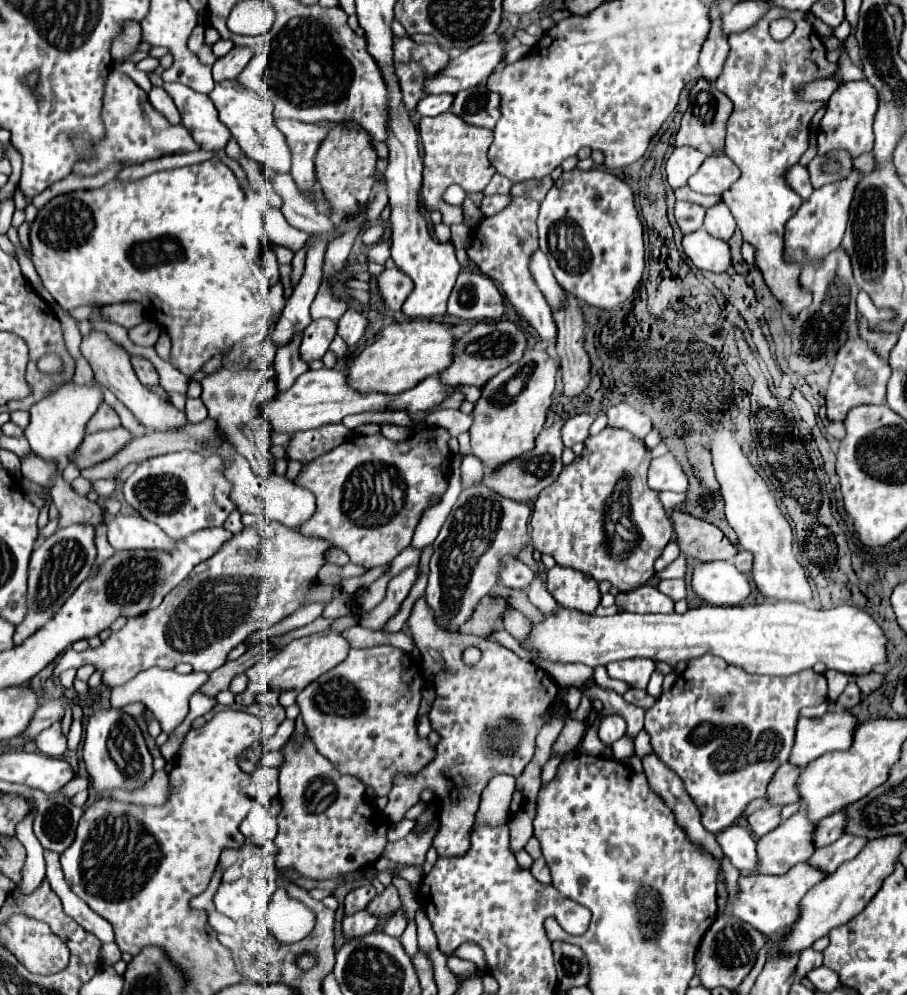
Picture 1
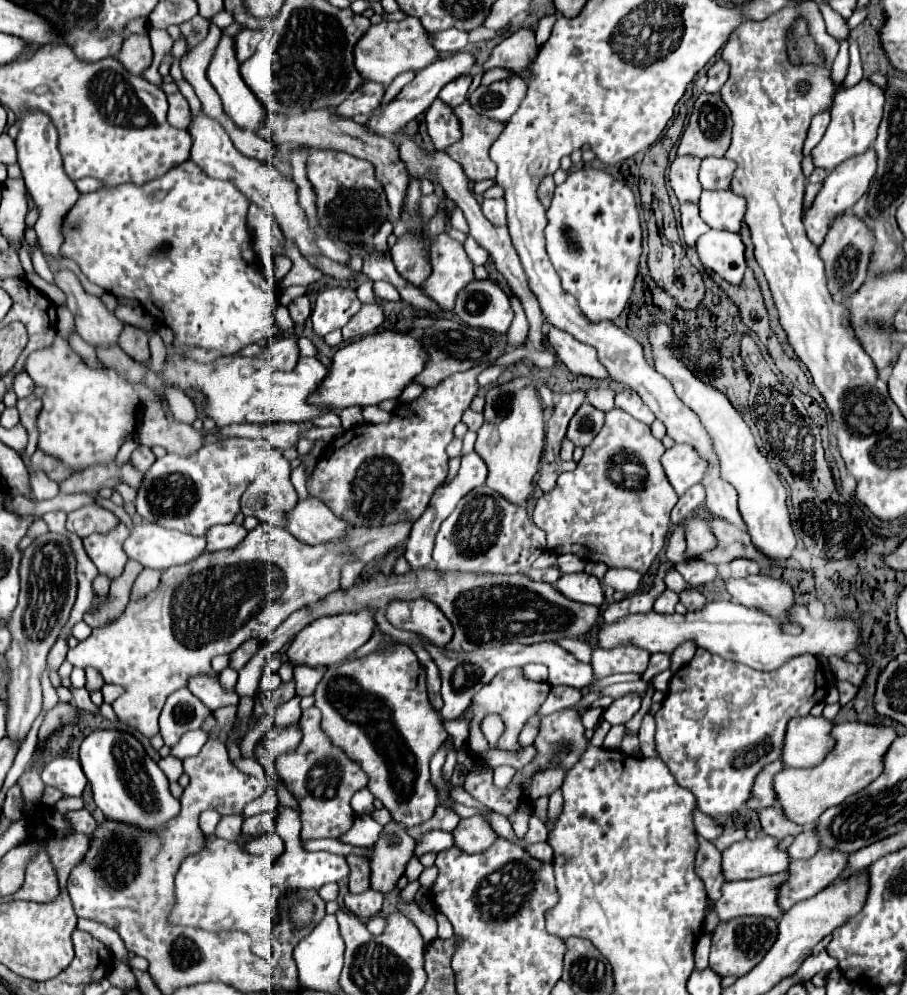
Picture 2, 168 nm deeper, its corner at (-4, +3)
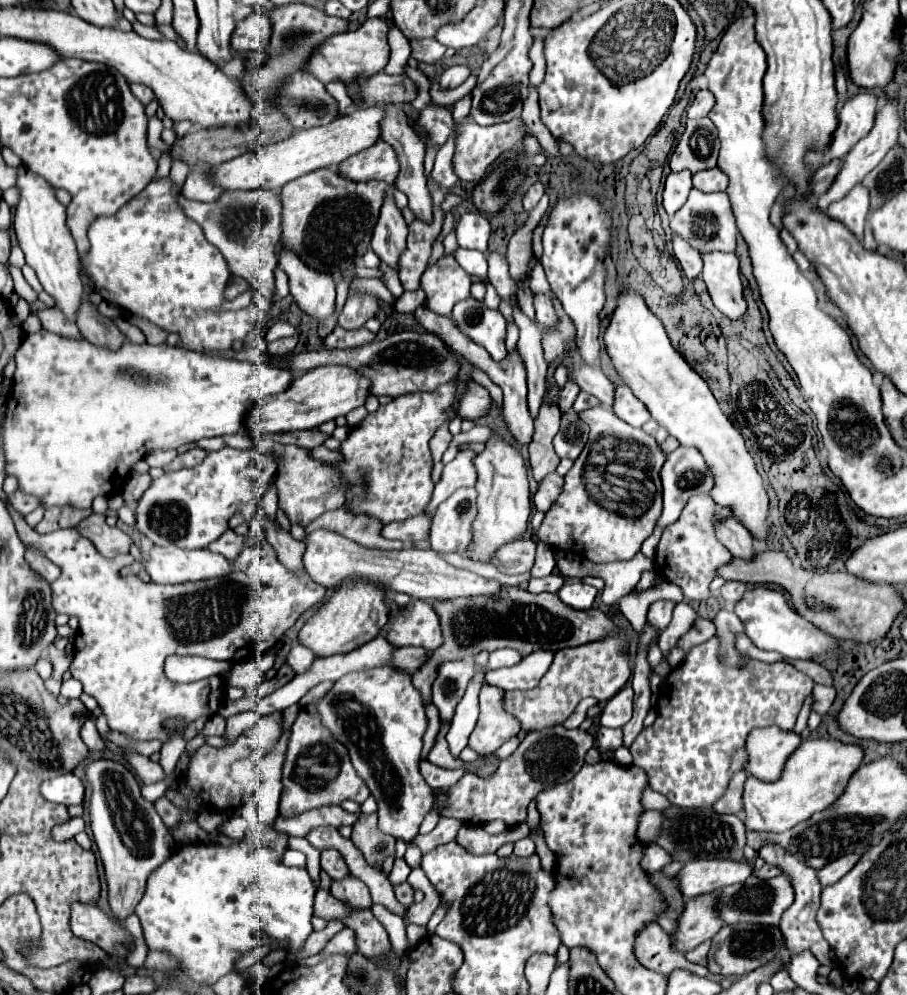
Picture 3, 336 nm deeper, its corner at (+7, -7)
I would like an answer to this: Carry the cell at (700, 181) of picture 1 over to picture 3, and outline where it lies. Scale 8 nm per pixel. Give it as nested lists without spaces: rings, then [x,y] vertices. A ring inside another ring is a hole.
[[[709,168],[709,170],[701,170],[699,174],[693,174],[693,186],[703,192],[723,192],[727,184],[729,178],[721,168]]]

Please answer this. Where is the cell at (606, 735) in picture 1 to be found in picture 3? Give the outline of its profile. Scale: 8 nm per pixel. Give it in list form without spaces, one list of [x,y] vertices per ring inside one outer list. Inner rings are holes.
[[[631,684],[623,686],[603,708],[599,722],[601,726],[609,726],[609,728],[621,728],[623,724],[627,724],[627,720],[631,720],[633,714],[633,688]]]

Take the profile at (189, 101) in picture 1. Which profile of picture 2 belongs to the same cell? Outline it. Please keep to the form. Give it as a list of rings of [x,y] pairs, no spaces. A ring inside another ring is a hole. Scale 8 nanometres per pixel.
[[[202,110],[192,116],[188,132],[190,132],[192,140],[194,140],[192,156],[190,158],[208,176],[214,176],[214,178],[220,178],[220,180],[232,180],[250,198],[252,204],[260,204],[262,208],[266,208],[276,218],[276,222],[280,224],[284,236],[290,238],[298,246],[302,256],[320,254],[316,250],[316,246],[312,244],[316,234],[310,234],[310,228],[306,228],[306,218],[302,214],[302,208],[298,206],[296,186],[294,186],[292,178],[282,178],[282,174],[278,174],[272,166],[262,166],[262,162],[252,160],[252,158],[244,156],[242,152],[238,152],[236,146],[232,144],[230,136],[222,128],[222,124],[218,120],[214,120],[214,118],[206,116]]]

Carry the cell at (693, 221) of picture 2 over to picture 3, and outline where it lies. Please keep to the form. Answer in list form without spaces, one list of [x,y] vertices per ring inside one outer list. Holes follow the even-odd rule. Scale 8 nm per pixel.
[[[673,236],[673,250],[675,250],[675,258],[679,260],[681,270],[693,282],[701,274],[701,268],[703,268],[701,254],[695,252],[685,240],[679,240],[679,236]]]

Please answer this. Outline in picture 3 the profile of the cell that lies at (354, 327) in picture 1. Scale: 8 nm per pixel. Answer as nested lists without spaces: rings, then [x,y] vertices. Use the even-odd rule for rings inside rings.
[[[335,326],[333,332],[323,338],[323,346],[325,348],[355,348],[355,346],[369,344],[373,338],[375,338],[375,334],[369,332],[367,328],[345,330],[345,328]]]

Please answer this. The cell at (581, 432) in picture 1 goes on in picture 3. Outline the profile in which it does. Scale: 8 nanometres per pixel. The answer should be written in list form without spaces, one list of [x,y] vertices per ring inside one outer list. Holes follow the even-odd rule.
[[[569,410],[561,416],[561,430],[555,436],[555,452],[559,454],[559,458],[571,458],[575,460],[585,442],[587,442],[587,424],[583,420],[579,420],[579,416]]]

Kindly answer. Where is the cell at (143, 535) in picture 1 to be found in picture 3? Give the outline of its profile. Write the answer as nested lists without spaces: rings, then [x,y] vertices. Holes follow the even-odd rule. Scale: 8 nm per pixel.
[[[153,546],[149,552],[143,552],[143,562],[153,582],[159,584],[183,584],[183,582],[199,582],[211,578],[223,578],[233,572],[233,562],[223,558],[221,554],[213,554],[211,550],[179,550],[175,546]]]

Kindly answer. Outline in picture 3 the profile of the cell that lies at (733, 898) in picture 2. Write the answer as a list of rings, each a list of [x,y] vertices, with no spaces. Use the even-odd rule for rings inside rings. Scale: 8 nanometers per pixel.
[[[715,894],[687,900],[687,908],[677,918],[677,928],[671,934],[673,948],[679,954],[687,954],[689,950],[697,948],[705,940],[711,940],[719,932],[723,920],[715,916],[713,906],[715,906]]]

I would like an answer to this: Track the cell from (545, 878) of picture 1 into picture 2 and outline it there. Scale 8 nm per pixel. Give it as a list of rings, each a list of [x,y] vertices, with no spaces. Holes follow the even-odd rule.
[[[546,842],[526,846],[526,852],[528,852],[532,858],[540,860],[540,862],[552,862],[552,850],[550,850],[550,846],[548,846]]]

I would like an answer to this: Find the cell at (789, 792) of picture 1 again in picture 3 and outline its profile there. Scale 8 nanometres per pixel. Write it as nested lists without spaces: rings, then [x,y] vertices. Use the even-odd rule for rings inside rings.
[[[735,772],[735,776],[729,780],[729,786],[725,790],[725,794],[713,804],[713,810],[719,814],[739,814],[741,812],[741,794],[743,794],[743,784],[747,780],[747,774]]]

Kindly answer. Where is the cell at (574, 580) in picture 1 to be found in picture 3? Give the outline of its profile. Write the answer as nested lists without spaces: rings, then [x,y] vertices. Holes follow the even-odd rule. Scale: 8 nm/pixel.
[[[567,580],[559,590],[559,598],[575,610],[589,610],[595,602],[595,596],[597,596],[597,588],[587,586],[579,580]]]

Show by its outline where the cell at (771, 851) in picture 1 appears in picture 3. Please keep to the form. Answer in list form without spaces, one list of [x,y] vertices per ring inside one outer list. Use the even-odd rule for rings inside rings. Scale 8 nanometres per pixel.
[[[695,860],[687,862],[675,876],[679,892],[685,898],[709,894],[721,886],[731,886],[747,880],[753,874],[749,862],[735,860]]]

